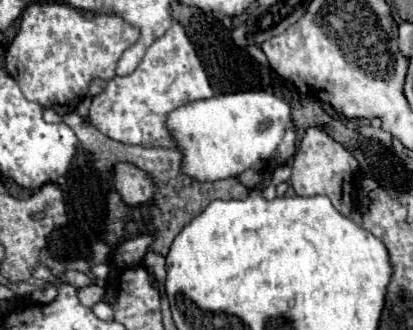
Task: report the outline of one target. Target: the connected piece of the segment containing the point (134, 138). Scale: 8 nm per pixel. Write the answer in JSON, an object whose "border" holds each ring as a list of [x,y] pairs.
{"border":[[[175,22],[147,48],[133,74],[115,76],[107,82],[107,88],[93,98],[89,122],[101,134],[123,144],[137,144],[143,148],[177,148],[173,132],[165,124],[169,112],[205,98],[213,98],[207,74],[183,26]]]}

